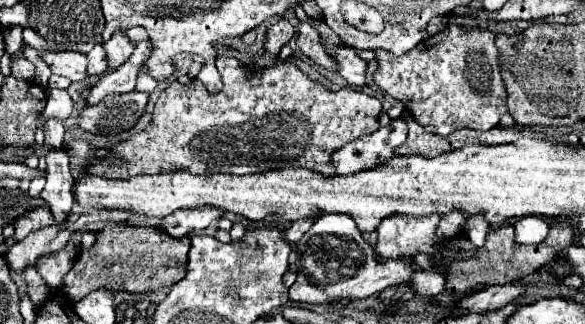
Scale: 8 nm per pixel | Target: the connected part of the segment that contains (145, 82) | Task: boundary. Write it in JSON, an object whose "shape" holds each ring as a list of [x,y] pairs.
{"shape":[[[140,68],[136,90],[140,90],[140,92],[152,92],[156,86],[158,86],[158,82],[148,74],[148,70],[146,68]]]}

